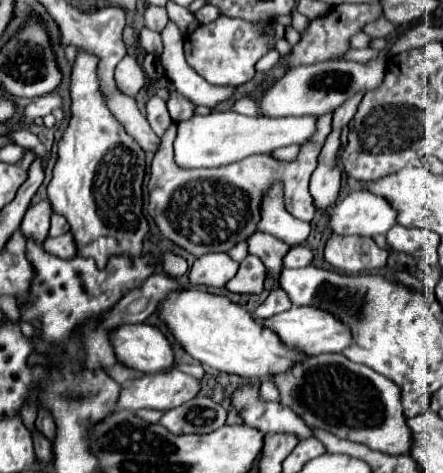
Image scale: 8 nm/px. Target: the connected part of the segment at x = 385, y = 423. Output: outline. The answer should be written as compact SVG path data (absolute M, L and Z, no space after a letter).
M342 353L312 355L294 369L274 377L274 383L280 389L280 401L310 427L326 429L340 439L364 443L390 455L408 455L414 445L406 417L400 411L400 389L388 377L346 359Z

